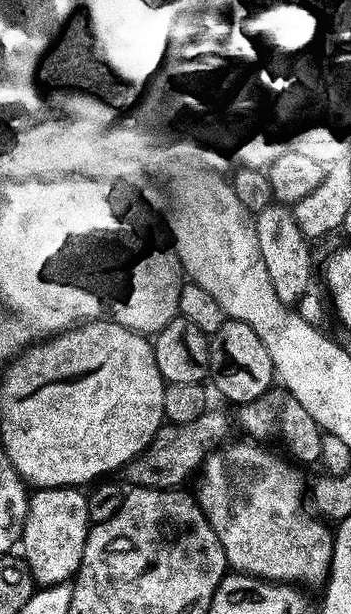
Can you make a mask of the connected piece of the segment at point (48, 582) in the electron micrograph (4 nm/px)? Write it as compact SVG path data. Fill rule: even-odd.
M40 487L30 496L27 520L21 540L21 555L26 559L36 584L53 587L58 583L74 580L83 565L83 554L87 544L87 532L93 524L89 517L87 495L79 487Z

